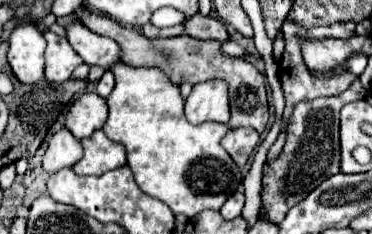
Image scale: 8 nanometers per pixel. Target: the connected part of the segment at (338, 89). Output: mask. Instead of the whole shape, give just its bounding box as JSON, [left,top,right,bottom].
[278,20,356,124]

